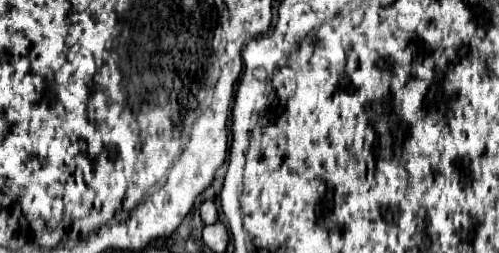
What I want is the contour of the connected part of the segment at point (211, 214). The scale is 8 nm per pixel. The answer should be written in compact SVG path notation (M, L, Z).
M204 201L204 203L202 203L202 207L200 207L200 217L202 217L202 221L204 221L206 225L218 221L218 211L216 211L216 207L214 207L212 201Z

